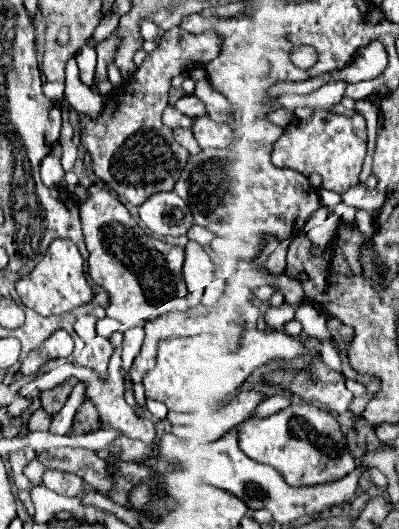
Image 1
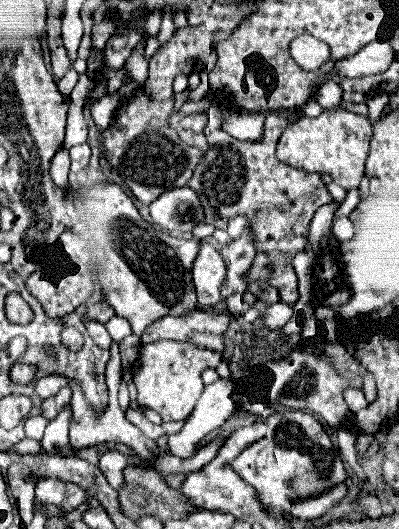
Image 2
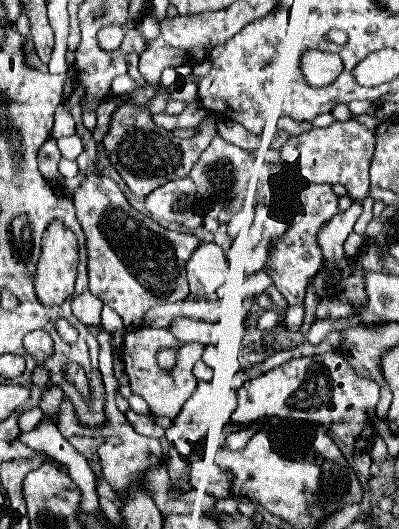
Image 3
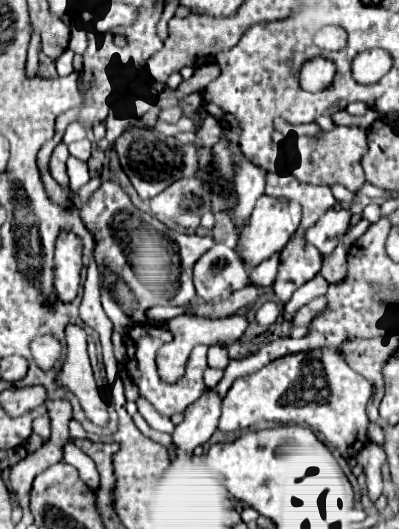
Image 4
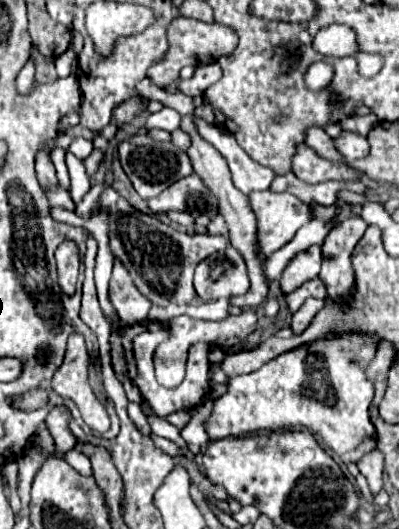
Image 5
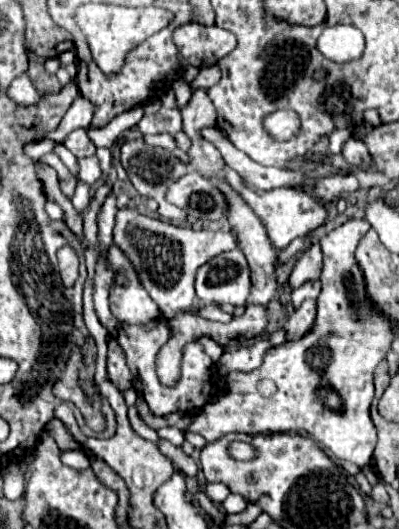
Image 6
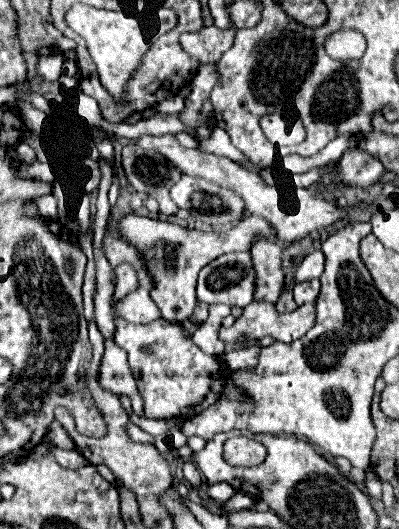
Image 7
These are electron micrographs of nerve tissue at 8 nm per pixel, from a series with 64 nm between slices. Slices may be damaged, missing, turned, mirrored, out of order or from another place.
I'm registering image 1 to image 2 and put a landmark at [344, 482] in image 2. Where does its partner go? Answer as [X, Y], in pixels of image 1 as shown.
[354, 478]

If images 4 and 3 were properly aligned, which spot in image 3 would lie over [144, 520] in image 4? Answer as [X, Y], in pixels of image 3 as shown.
[142, 519]

